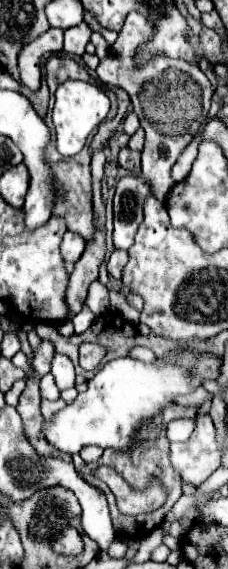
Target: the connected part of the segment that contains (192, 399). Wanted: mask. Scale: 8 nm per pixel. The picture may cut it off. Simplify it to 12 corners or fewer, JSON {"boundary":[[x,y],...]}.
{"boundary":[[196,388],[186,396],[178,396],[176,404],[202,406],[212,396],[204,388]]}

